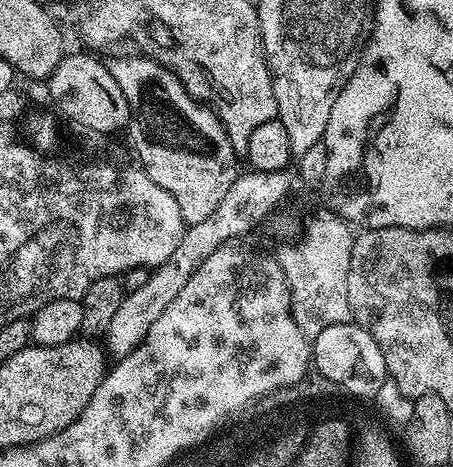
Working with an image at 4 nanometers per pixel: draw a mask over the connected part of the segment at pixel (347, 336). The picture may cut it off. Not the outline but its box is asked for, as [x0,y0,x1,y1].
[310,322,386,396]

